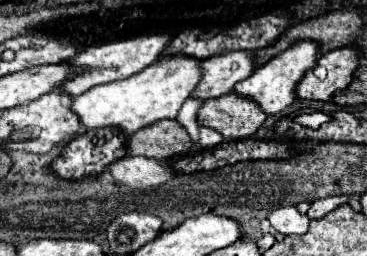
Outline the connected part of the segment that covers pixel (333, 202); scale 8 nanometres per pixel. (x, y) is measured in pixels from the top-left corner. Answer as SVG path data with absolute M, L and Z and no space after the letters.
M340 195L340 197L324 197L320 201L314 201L310 205L310 211L308 211L308 217L310 219L320 219L324 215L328 215L332 209L336 209L338 205L342 203L348 203L348 197L346 195Z

